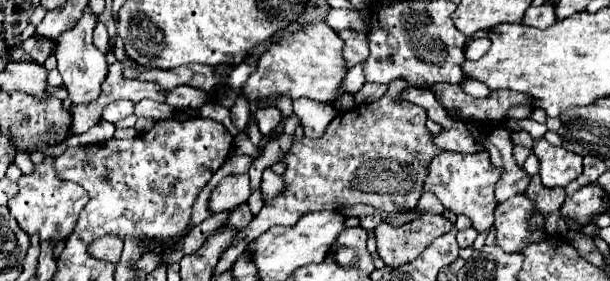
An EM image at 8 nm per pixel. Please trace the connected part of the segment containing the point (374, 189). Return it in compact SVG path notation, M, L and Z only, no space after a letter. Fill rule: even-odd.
M395 78L379 100L359 108L359 112L339 112L323 136L295 138L289 152L281 158L287 164L282 175L287 186L285 194L267 202L251 224L235 234L231 246L235 248L239 242L249 244L275 224L291 226L313 210L353 204L371 204L385 212L415 208L427 166L441 150L431 142L431 132L425 128L425 108L399 98L407 88L403 78Z

